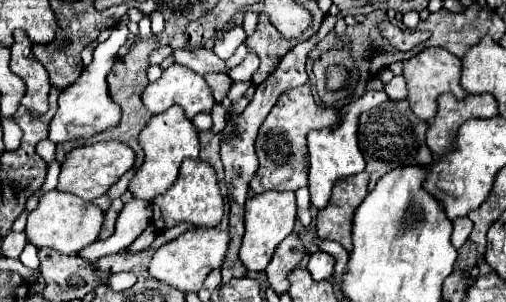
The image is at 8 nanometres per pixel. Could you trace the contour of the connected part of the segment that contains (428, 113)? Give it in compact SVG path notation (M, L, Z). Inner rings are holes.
M432 47L432 49L424 49L420 55L404 61L404 77L408 83L408 101L412 111L422 117L424 121L432 121L432 117L438 113L438 97L442 93L452 93L456 99L466 99L468 91L462 89L460 85L460 69L462 67L462 59L454 57L452 53L448 53L446 49L440 47Z

